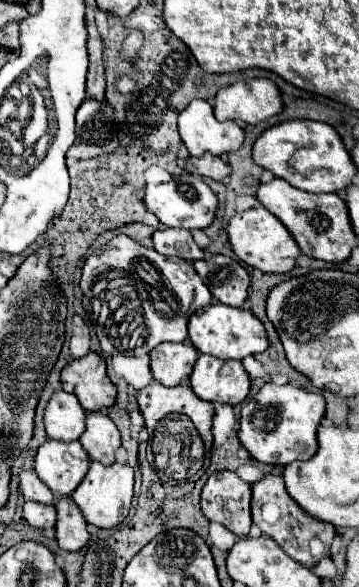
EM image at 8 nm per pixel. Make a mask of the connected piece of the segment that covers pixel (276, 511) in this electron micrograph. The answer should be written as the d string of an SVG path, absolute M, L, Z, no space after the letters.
M268 473L260 481L252 483L252 521L262 529L264 535L272 537L292 559L296 559L298 563L302 563L306 567L312 567L318 563L318 557L314 557L310 553L310 547L308 547L310 539L318 537L328 551L328 547L334 539L334 533L336 533L334 525L324 523L312 515L306 515L306 511L286 493L284 479L274 473Z

